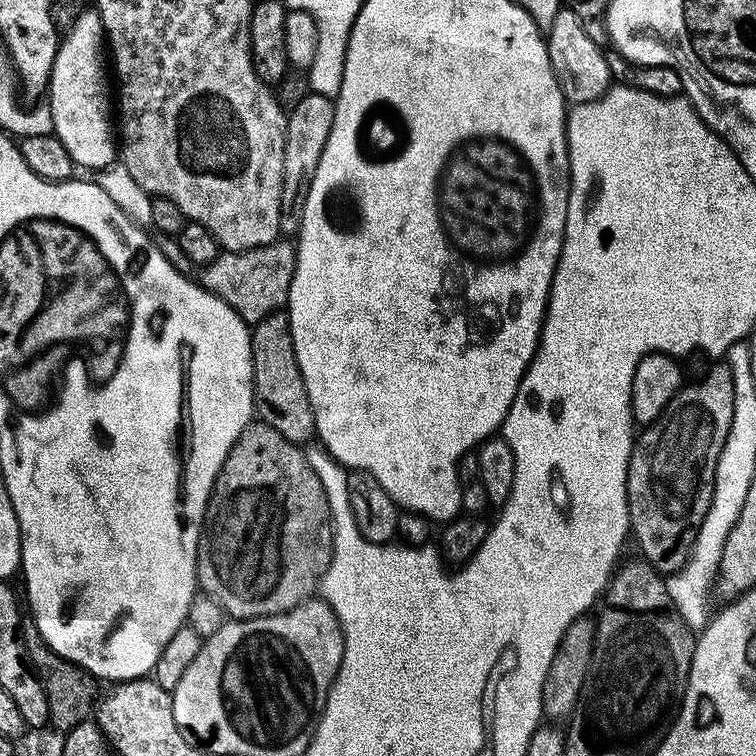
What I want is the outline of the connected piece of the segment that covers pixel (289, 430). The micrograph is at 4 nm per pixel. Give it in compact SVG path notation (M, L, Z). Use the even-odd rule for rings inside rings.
M287 311L271 312L257 324L251 325L250 331L255 411L263 423L274 426L274 430L278 430L278 434L282 434L282 438L286 438L291 444L307 445L307 440L316 436L316 419L310 398L306 394L306 382L302 382L302 370L298 370Z

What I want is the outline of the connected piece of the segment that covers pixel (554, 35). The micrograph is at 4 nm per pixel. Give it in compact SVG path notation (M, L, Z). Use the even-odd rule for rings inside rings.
M561 7L558 18L554 18L554 26L546 29L546 39L552 69L558 78L564 99L569 105L594 102L608 91L613 78L610 66L606 66L604 49L590 42L590 34L586 34L574 10Z

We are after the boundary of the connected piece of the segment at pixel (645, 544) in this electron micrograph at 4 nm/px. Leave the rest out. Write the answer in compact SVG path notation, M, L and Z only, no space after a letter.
M716 362L713 364L716 365L697 384L688 382L681 387L679 394L668 403L666 410L660 415L660 419L655 420L653 424L647 425L641 431L644 433L641 436L639 433L635 437L632 446L632 457L628 463L628 527L630 536L633 541L636 539L636 544L640 547L641 553L639 552L639 555L661 574L676 572L690 558L696 535L706 518L706 510L710 506L712 495L714 494L714 474L716 473L718 454L722 454L722 446L726 442L726 434L729 433L732 419L734 418L734 374L730 374L727 363Z

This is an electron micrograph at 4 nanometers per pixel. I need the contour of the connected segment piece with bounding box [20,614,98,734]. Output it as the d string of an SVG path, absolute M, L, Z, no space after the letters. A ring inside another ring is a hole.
M30 614L21 615L20 634L24 641L24 651L42 682L42 690L46 690L46 706L50 706L49 725L54 729L61 728L66 734L74 726L85 723L93 715L98 703L98 681L82 666L62 658L53 648L44 643L42 634L36 625L36 619Z

